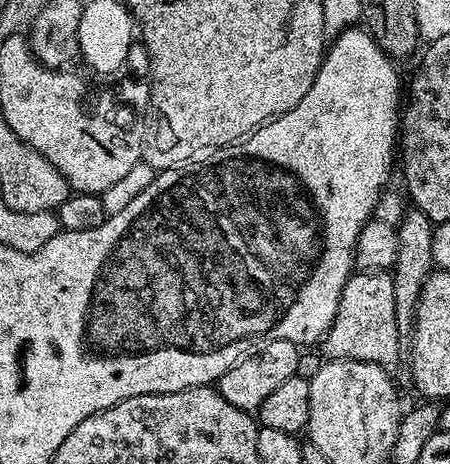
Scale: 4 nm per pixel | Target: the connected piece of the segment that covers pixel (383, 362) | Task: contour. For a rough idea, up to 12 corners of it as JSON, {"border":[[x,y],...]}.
{"border":[[356,272],[322,339],[329,359],[400,358],[388,272]]}

